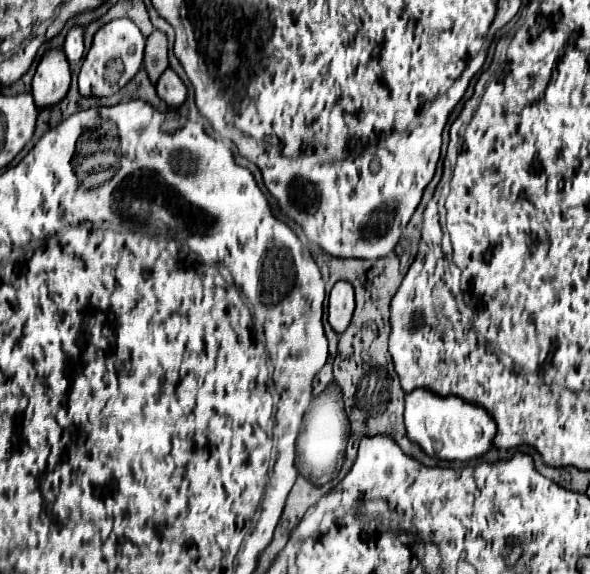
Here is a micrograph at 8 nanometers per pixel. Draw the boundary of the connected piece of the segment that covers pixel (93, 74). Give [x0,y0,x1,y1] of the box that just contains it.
[79,19,145,97]

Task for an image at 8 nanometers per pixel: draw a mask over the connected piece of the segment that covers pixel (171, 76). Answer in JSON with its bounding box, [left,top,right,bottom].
[155,67,187,107]

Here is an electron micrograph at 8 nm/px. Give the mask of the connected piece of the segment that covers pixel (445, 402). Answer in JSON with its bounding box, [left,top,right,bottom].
[405,389,497,461]

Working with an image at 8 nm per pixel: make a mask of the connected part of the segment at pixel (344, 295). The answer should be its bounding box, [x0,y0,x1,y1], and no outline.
[329,281,353,333]

